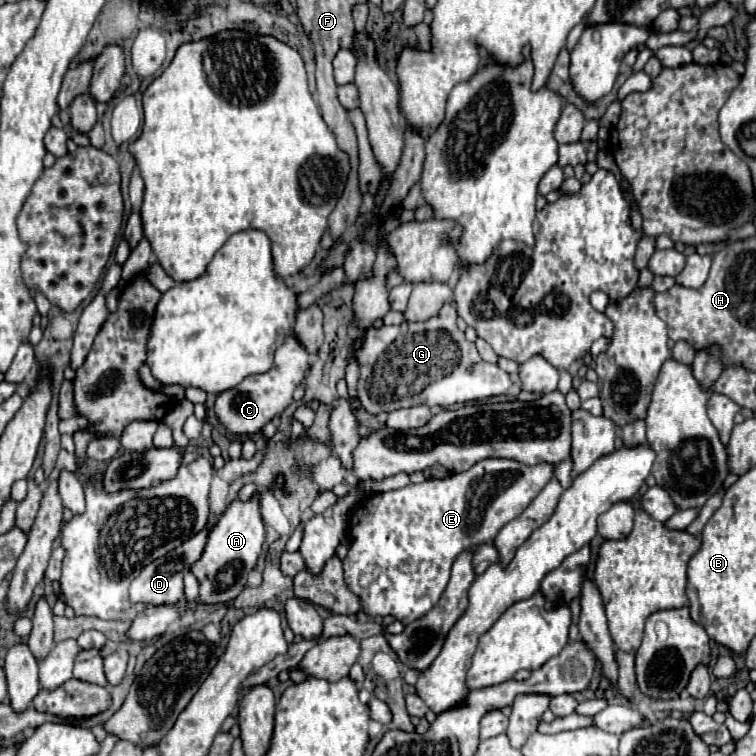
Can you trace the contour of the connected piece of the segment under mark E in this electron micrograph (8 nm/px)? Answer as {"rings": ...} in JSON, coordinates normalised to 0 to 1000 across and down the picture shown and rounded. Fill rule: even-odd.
{"rings":[[[639,607],[612,626],[541,639],[530,647],[496,652],[475,663],[464,676],[462,729],[454,739],[456,771],[462,782],[475,790],[478,803],[488,816],[517,813],[533,827],[546,824],[557,813],[567,811],[570,803],[581,795],[594,771],[602,737],[610,729],[628,729],[634,721],[655,713],[660,700],[676,687],[687,684],[729,631],[731,615],[726,612],[700,618],[679,607]]]}

